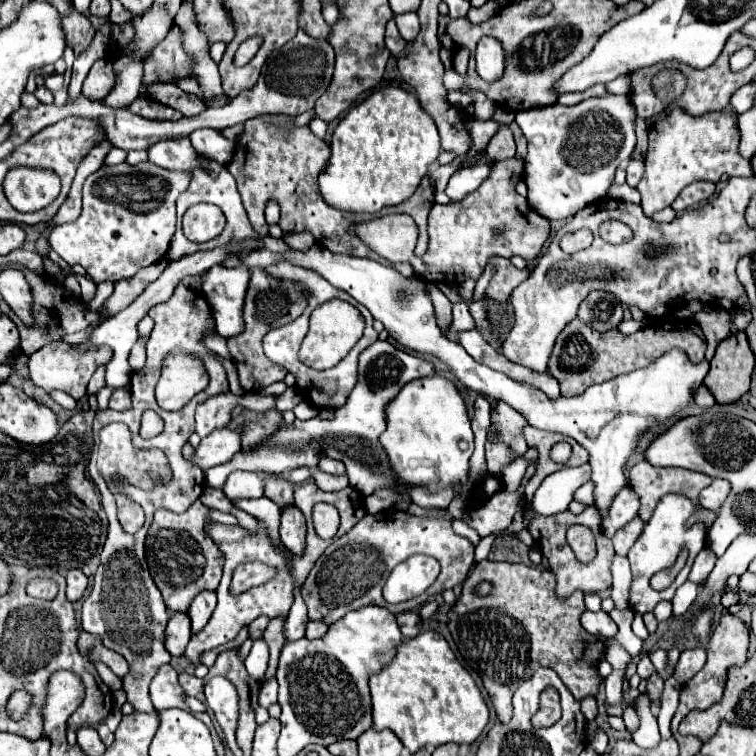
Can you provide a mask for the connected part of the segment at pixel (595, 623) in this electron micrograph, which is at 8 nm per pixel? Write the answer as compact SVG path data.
M585 611L583 613L583 619L581 619L583 627L591 633L591 635L603 635L603 637L613 637L617 633L617 625L615 621L609 617L609 613L605 611L597 611L597 613L591 613L591 611Z

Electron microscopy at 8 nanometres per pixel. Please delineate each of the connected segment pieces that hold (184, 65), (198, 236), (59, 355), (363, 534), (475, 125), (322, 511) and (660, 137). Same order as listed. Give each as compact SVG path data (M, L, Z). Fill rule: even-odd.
M173 25L167 37L153 49L149 57L143 59L143 93L141 97L149 99L147 87L155 83L175 83L185 79L193 69L193 57L183 49L183 31ZM163 71L167 75L163 75Z
M199 203L185 211L183 233L193 243L205 243L215 239L225 227L225 215L217 205Z
M49 343L29 357L31 381L37 387L43 387L45 391L61 389L61 391L69 393L71 397L81 399L87 393L87 383L89 383L93 371L99 365L109 363L111 355L113 355L113 351L109 347L95 347L95 351L79 351L79 347L69 347L69 343Z
M393 509L381 511L377 515L367 513L349 533L335 539L311 569L305 585L301 587L301 597L305 599L309 611L307 617L309 621L323 621L325 625L333 625L351 609L383 603L381 589L387 575L399 561L415 553L431 555L441 563L439 585L431 585L423 595L407 601L407 603L423 605L433 595L445 589L453 589L457 583L461 583L467 577L473 565L473 549L475 547L469 539L453 533L451 521L415 517L407 511L397 513Z
M471 119L469 121L469 129L471 129L471 135L473 135L473 147L471 147L467 157L471 157L475 151L485 149L489 137L495 131L499 131L499 127L501 127L501 123L497 123L497 121L477 121L477 119Z
M317 503L313 507L313 527L321 539L333 539L339 529L339 513L329 503Z
M663 69L652 81L656 95L668 102L663 120L653 123L649 127L649 151L645 157L645 175L637 185L641 193L641 207L647 217L669 207L675 197L681 193L683 187L695 181L713 181L717 183L723 173L751 177L753 169L751 163L739 157L739 131L735 127L737 115L729 109L707 113L701 117L691 117L683 109L675 107L675 95L679 95L685 87L685 77L680 71Z

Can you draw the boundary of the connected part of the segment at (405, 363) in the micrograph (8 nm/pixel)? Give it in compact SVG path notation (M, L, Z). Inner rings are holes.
M375 341L373 345L369 345L367 349L363 349L363 353L359 355L359 377L357 377L357 385L351 391L351 397L347 399L345 407L335 409L335 417L325 421L325 419L309 419L309 421L295 421L291 429L289 425L281 427L271 439L267 439L261 447L257 447L257 451L249 451L249 453L239 453L235 455L235 459L231 459L231 463L225 465L217 465L205 471L205 479L207 485L213 489L223 489L227 477L231 471L253 471L253 473L283 473L287 469L295 469L295 467L315 467L321 455L329 455L333 459L341 459L347 467L347 475L349 475L349 483L351 487L359 489L363 495L371 495L375 489L391 489L395 487L395 483L391 483L391 471L389 471L389 463L387 463L387 455L383 455L383 447L379 445L379 435L385 431L387 423L385 423L385 413L387 413L387 405L395 399L395 395L403 389L403 385L407 385L413 379L419 377L431 377L435 373L435 367L429 361L423 361L419 357L413 357L401 349L397 349L395 345L391 345L389 341Z

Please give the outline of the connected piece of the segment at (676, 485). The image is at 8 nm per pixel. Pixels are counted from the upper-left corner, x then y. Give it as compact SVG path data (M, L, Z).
M641 461L631 467L629 485L641 497L639 517L649 521L657 501L667 493L683 493L697 503L697 495L713 479L705 473L677 469L677 467L655 467L649 461Z

